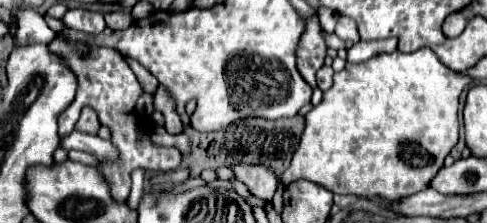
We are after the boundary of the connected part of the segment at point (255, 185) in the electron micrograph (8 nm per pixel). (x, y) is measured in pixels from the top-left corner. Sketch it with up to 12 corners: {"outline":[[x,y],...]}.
{"outline":[[265,164],[231,170],[253,196],[269,202],[279,186]]}

